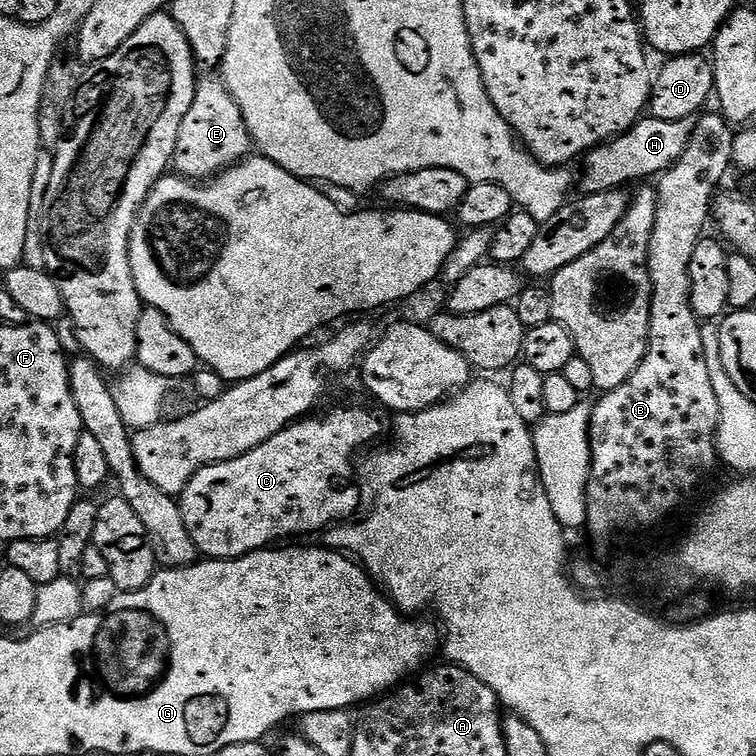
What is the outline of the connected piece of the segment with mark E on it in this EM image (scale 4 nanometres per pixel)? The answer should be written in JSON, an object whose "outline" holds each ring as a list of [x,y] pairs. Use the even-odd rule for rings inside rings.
{"outline":[[[201,79],[196,86],[194,102],[186,118],[182,118],[182,126],[178,130],[174,157],[175,171],[189,180],[203,182],[219,176],[225,168],[240,163],[253,148],[252,135],[246,126],[246,118],[242,118],[242,110],[238,102],[234,102],[223,79]]]}

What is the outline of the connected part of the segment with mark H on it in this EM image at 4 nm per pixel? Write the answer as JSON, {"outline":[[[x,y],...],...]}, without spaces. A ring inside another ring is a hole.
{"outline":[[[641,117],[623,135],[605,141],[589,152],[584,160],[586,168],[582,176],[581,191],[586,194],[611,192],[632,179],[648,176],[654,178],[667,172],[685,152],[695,129],[696,120],[693,117],[678,120]]]}

